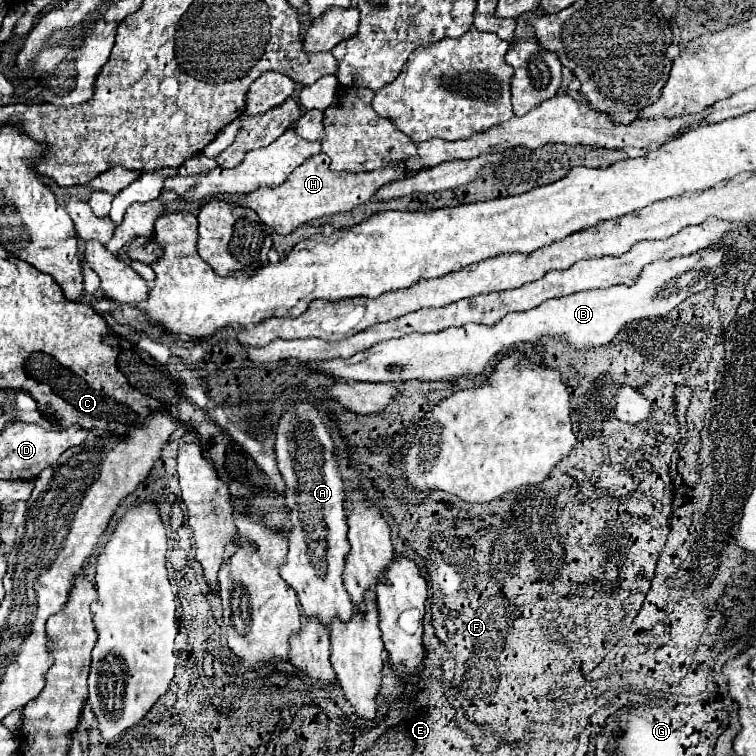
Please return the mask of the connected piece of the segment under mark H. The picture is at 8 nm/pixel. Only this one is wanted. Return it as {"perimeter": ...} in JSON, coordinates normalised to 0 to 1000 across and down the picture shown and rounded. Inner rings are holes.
{"perimeter":[[[425,201],[425,204],[406,209],[406,214],[401,214],[396,222],[390,222],[385,228],[385,233],[380,235],[380,241],[374,241],[372,246],[343,249],[343,251],[327,257],[321,265],[316,265],[316,270],[337,278],[343,283],[343,288],[351,296],[361,299],[369,310],[382,310],[390,302],[396,302],[398,296],[411,294],[414,288],[427,288],[427,286],[467,278],[470,272],[488,267],[488,262],[493,259],[493,254],[501,246],[515,243],[520,238],[538,235],[541,230],[546,233],[549,228],[541,228],[536,222],[536,217],[512,220],[512,222],[501,222],[493,228],[440,228],[435,222],[435,206]]]}

